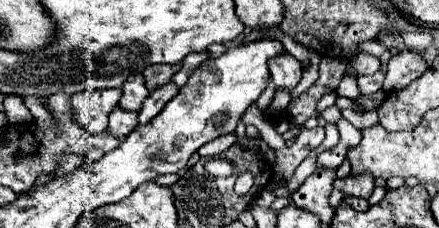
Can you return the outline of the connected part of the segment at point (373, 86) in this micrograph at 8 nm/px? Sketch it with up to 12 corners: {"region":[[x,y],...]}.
{"region":[[358,76],[358,88],[364,96],[382,90],[384,80]]}

